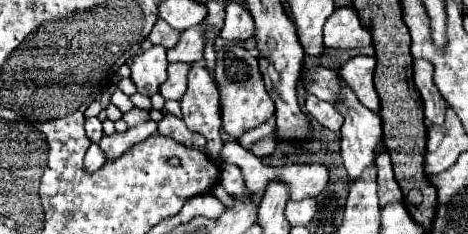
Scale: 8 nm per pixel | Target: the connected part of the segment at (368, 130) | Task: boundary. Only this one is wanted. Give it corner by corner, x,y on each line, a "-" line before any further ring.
346,87
340,95
340,105
336,105
344,115
342,125
342,159
352,181
374,165
376,145
382,141
380,115
366,109
356,95

